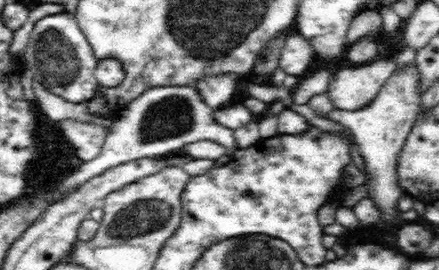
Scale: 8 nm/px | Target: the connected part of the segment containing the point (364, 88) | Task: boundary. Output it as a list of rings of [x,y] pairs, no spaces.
[[[396,56],[377,57],[373,63],[362,66],[341,65],[333,73],[326,89],[334,109],[355,111],[375,99],[381,86],[397,66]]]

